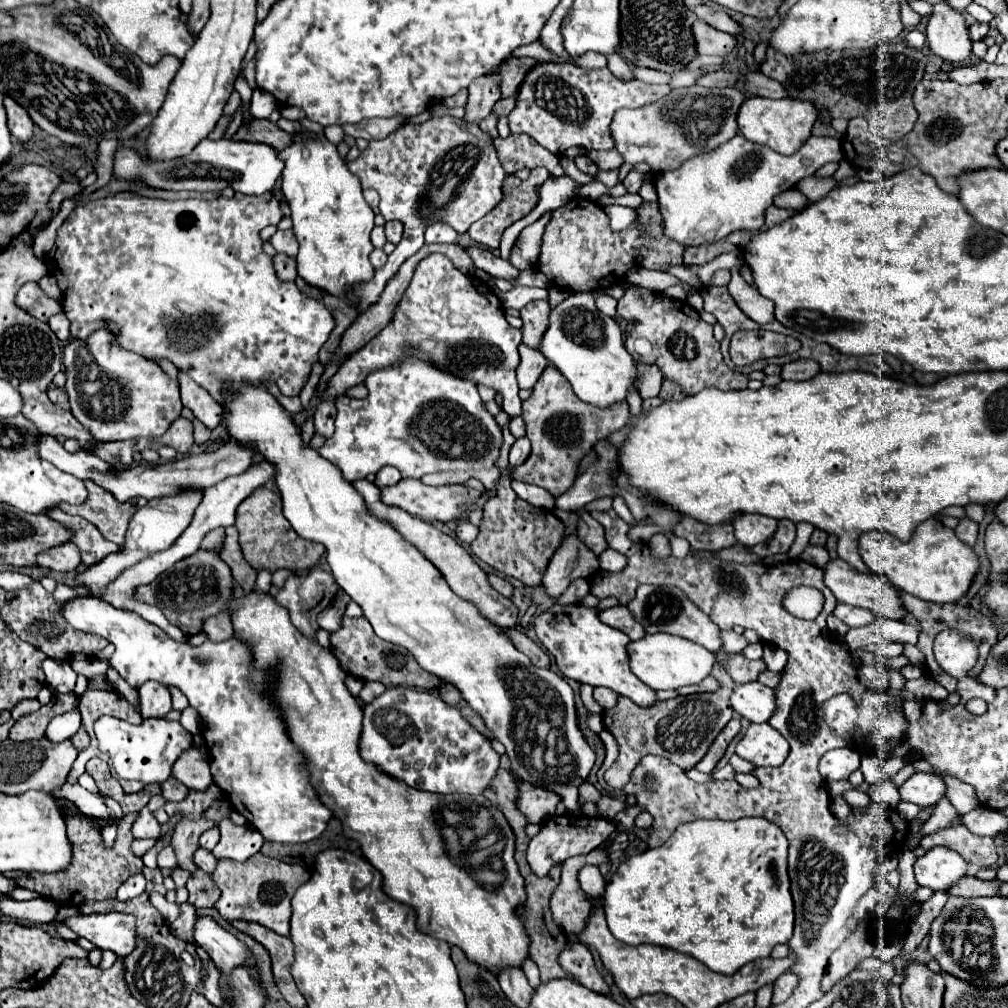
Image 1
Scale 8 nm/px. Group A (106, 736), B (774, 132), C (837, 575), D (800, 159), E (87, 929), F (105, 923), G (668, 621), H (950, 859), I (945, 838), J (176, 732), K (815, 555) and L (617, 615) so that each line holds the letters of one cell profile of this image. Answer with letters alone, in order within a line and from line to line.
A J
B
C
D
E F
G
H
I
K
L

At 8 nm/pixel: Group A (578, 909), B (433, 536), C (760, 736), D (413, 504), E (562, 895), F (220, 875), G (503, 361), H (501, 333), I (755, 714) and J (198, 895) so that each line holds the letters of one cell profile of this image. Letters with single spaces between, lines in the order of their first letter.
A E
B
C
D
F
G H
I
J

